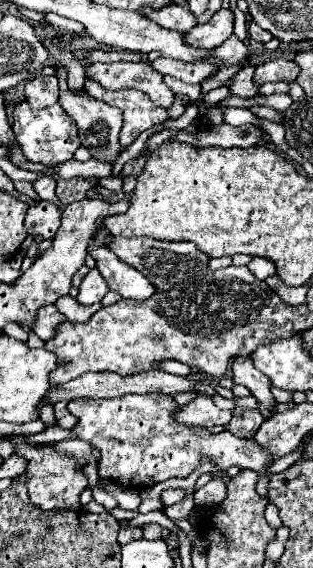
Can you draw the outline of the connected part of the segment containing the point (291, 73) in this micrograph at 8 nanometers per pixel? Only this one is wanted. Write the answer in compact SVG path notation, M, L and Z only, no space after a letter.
M275 58L271 62L265 62L265 64L259 64L255 68L255 74L253 74L253 82L255 84L265 84L265 82L291 82L297 78L297 66L291 62L291 60L285 60L285 58Z

